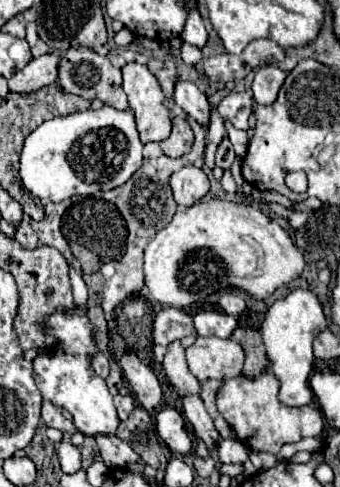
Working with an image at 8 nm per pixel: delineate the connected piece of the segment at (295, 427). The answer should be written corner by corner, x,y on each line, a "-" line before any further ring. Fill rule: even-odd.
267,372
255,380
243,376
225,380
225,384
217,394
219,412
233,426
239,440
249,442
249,448
253,450
265,450
277,454
283,444
299,442
305,436
319,436
324,429
324,417
319,408
311,404
303,408
283,406
277,398
277,392
279,392
279,380
275,378
275,374

